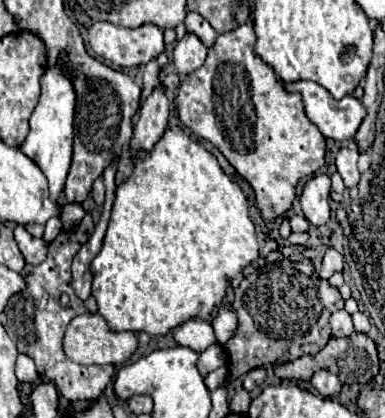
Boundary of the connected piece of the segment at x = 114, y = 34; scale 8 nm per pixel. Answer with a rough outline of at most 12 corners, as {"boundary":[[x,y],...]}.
{"boundary":[[95,22],[89,46],[123,68],[165,50],[163,30]]}

